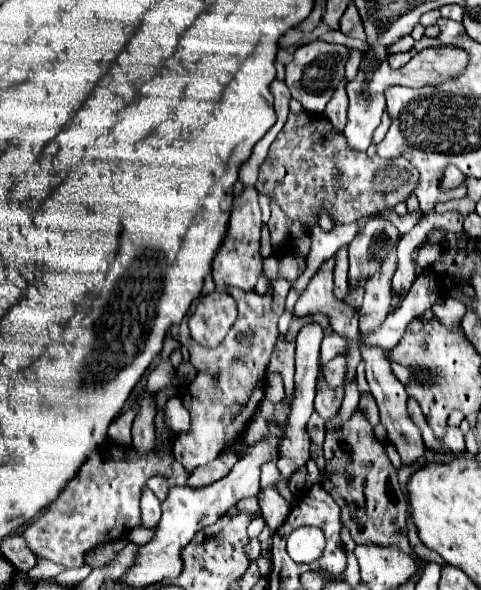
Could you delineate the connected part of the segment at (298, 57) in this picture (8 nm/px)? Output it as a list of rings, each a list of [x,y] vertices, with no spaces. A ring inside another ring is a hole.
[[[315,40],[305,46],[299,46],[293,54],[293,62],[285,68],[285,82],[295,100],[311,114],[321,114],[335,94],[335,88],[345,80],[345,64],[349,60],[349,48],[329,44],[325,40]]]

